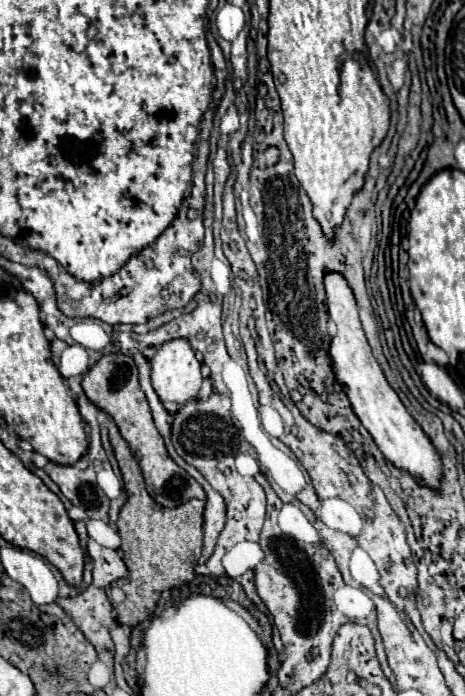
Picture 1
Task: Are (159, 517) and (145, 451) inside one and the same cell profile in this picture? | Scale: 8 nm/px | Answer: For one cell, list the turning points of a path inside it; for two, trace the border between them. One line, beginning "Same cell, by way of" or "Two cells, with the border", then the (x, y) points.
Two cells, with the border (116, 425), (123, 440), (127, 442), (141, 467), (149, 496), (157, 504), (167, 508), (174, 508), (185, 504), (185, 502), (193, 498), (196, 499)

